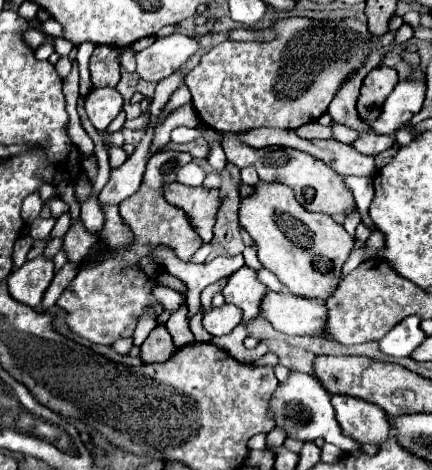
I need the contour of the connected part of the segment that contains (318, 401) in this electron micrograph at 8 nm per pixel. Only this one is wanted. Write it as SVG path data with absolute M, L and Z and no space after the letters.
M290 372L290 378L284 384L280 384L278 390L274 392L272 412L276 414L276 426L284 428L290 438L304 440L304 442L324 438L326 442L336 444L344 452L354 450L358 446L356 442L348 440L348 436L340 432L340 426L334 416L334 408L330 404L330 392L314 376L308 376L302 372Z

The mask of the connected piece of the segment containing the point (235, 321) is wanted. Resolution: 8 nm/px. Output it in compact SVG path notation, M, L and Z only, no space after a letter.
M224 304L220 308L212 308L210 312L206 312L202 324L204 330L208 330L212 336L224 336L230 334L240 324L240 320L242 320L240 308L232 304Z

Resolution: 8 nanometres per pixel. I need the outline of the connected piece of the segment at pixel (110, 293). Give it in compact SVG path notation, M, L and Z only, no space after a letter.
M158 152L150 158L138 192L120 202L120 218L132 234L132 244L124 250L106 248L96 258L84 260L74 280L56 300L56 306L66 312L68 328L76 336L86 338L92 344L110 346L118 338L130 338L140 316L146 310L152 310L154 316L160 316L164 312L162 304L152 294L152 290L160 286L158 274L162 270L162 264L156 260L154 250L158 246L166 246L174 250L180 260L188 262L204 244L200 236L190 228L184 212L168 204L162 194L162 188L176 182L178 170L190 160L192 156L186 152Z

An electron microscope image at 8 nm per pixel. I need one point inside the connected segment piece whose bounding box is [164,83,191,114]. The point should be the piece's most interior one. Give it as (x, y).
(182, 96)

